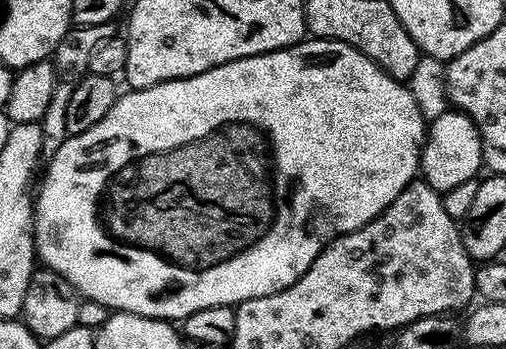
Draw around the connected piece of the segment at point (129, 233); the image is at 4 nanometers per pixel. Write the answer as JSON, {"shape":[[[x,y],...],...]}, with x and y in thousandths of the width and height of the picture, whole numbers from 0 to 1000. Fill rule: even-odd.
{"shape":[[[607,112],[573,140],[549,140],[545,152],[518,152],[506,163],[478,163],[466,175],[449,175],[441,186],[431,186],[379,221],[360,221],[348,232],[320,232],[292,255],[259,255],[227,287],[223,307],[215,307],[215,330],[208,330],[208,341],[200,341],[200,352],[192,352],[192,364],[176,364],[176,375],[160,375],[160,387],[132,390],[128,410],[121,410],[121,421],[113,421],[113,444],[105,444],[91,464],[93,487],[89,487],[89,473],[81,496],[81,516],[73,530],[73,562],[65,576],[69,593],[69,722],[75,745],[91,768],[128,788],[128,799],[136,799],[136,811],[144,811],[148,831],[170,860],[208,868],[213,888],[219,891],[269,897],[281,908],[312,908],[316,920],[354,926],[362,911],[381,903],[381,891],[397,891],[405,880],[429,880],[431,874],[462,880],[476,862],[508,857],[516,845],[545,840],[571,822],[587,799],[595,799],[595,788],[603,788],[603,777],[611,777],[619,742],[626,742],[626,731],[634,731],[638,711],[658,682],[668,679],[674,668],[706,662],[713,650],[721,650],[721,639],[729,639],[739,622],[753,616],[753,605],[761,605],[761,593],[769,593],[769,582],[777,582],[777,570],[785,570],[785,559],[792,559],[792,547],[802,530],[822,516],[828,496],[828,444],[836,436],[838,390],[840,350],[806,246],[798,235],[777,229],[759,198],[747,198],[719,152],[711,152],[708,140],[690,135],[672,117]]]}

